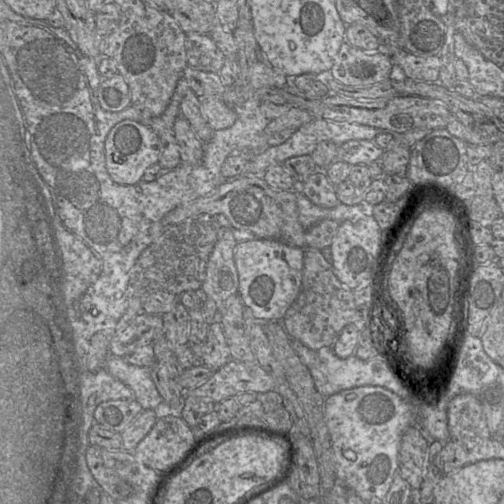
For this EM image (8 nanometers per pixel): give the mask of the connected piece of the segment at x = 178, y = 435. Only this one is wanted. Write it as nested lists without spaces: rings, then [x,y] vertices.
[[[166,416],[156,421],[133,455],[141,464],[161,473],[182,461],[197,443],[192,428],[181,416]]]

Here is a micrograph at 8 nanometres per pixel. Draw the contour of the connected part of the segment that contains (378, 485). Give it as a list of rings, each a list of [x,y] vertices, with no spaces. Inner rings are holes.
[[[360,386],[326,397],[324,416],[338,481],[365,502],[383,500],[398,472],[402,435],[409,426],[415,424],[412,407],[383,387]]]

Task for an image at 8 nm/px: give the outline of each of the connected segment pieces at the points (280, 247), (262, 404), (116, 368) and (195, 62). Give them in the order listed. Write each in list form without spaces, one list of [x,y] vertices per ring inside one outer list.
[[[267,238],[237,242],[234,261],[238,295],[258,322],[281,321],[296,300],[302,284],[304,249]]]
[[[271,390],[258,393],[255,401],[241,406],[230,421],[219,425],[220,431],[217,434],[226,434],[243,428],[263,428],[289,433],[292,427],[293,422],[284,398]]]
[[[110,355],[106,362],[109,374],[134,393],[135,401],[143,410],[154,410],[163,400],[152,381],[149,368],[130,365],[124,358]]]
[[[186,33],[185,49],[188,66],[197,70],[219,73],[225,62],[225,55],[209,35]]]

